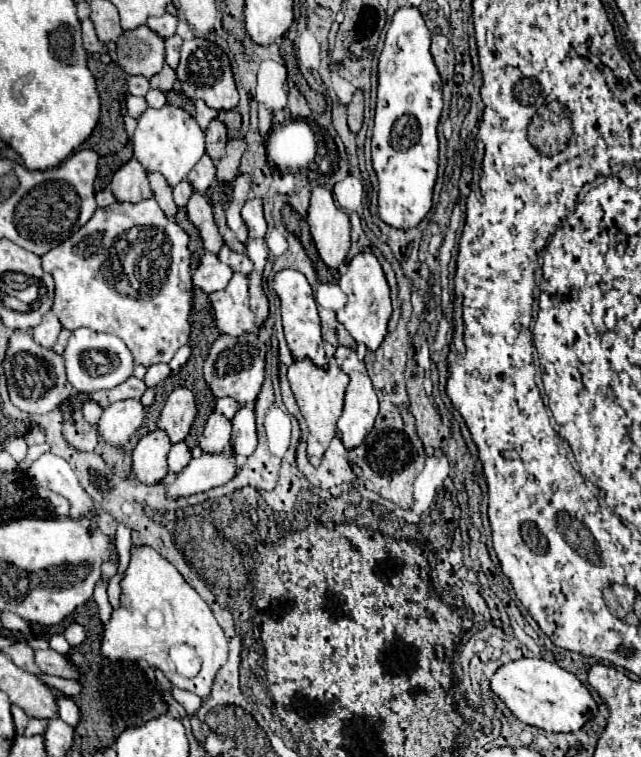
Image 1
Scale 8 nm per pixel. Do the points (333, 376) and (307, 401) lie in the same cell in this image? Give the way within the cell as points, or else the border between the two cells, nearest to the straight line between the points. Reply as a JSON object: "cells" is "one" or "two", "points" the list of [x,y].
{"cells":"one","points":[[315,400]]}

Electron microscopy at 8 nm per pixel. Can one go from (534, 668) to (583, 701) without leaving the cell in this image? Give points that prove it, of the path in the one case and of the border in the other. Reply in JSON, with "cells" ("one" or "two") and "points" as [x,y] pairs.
{"cells":"one","points":[[544,675]]}

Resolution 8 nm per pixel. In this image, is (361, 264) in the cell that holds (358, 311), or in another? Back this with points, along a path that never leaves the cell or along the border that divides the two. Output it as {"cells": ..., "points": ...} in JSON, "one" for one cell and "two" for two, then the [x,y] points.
{"cells":"one","points":[[360,287]]}

